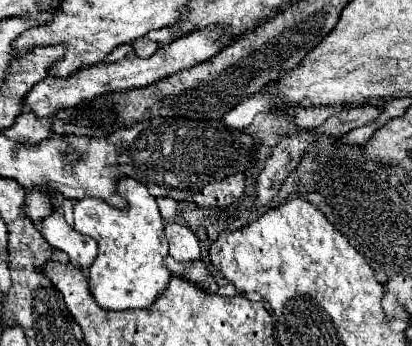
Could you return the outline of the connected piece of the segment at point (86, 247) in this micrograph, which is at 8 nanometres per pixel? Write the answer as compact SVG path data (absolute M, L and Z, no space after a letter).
M55 208L49 218L41 220L41 234L43 238L53 246L71 258L71 264L79 268L91 266L91 262L97 256L97 242L93 238L87 238L83 234L77 234L63 218L63 212Z

